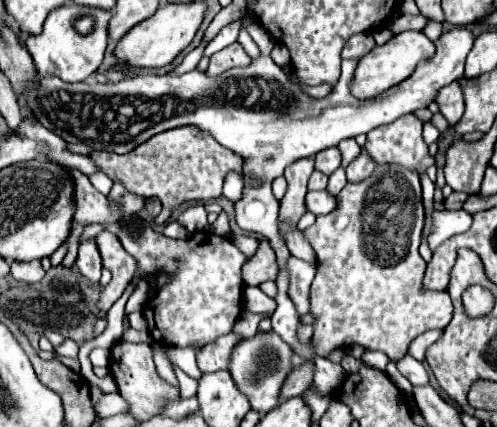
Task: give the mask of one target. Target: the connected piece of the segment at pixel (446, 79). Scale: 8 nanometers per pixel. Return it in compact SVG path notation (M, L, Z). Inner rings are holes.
M252 23L248 27L250 37L260 47L260 57L254 59L248 67L236 67L222 73L216 79L208 79L202 71L194 69L180 77L172 75L146 75L132 77L122 83L64 83L58 77L42 77L38 83L30 83L30 89L18 99L20 105L28 105L36 119L50 131L58 133L68 143L84 143L92 149L106 149L118 155L130 153L140 143L150 139L156 133L174 129L180 125L194 125L202 131L208 131L220 145L236 151L244 157L244 171L248 181L244 185L244 195L236 207L236 223L240 229L250 233L264 235L276 251L278 257L278 295L276 311L272 315L272 331L280 335L292 349L302 355L312 355L310 347L304 347L296 339L296 327L300 317L294 309L294 303L286 295L288 275L284 273L286 259L290 251L278 237L278 201L272 195L272 181L284 173L284 167L302 157L312 157L322 149L338 145L342 139L368 133L374 127L396 121L398 117L412 113L416 109L428 107L438 91L450 85L456 79L464 77L464 59L472 49L472 33L468 29L452 29L444 33L434 45L436 55L426 63L420 63L412 77L404 83L384 91L372 99L356 99L350 91L354 75L354 59L342 61L342 75L324 99L312 99L296 81L292 81L270 57L274 49L274 39L260 27ZM252 179L262 179L262 185L252 187Z

